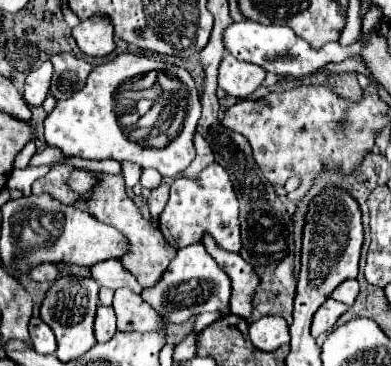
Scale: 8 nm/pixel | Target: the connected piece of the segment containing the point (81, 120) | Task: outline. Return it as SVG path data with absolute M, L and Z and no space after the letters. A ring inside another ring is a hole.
M130 52L121 53L121 55L113 57L111 61L97 65L89 75L87 85L81 91L77 91L73 97L69 97L65 101L57 101L53 113L47 115L47 119L45 119L47 145L57 147L67 157L133 161L141 167L153 167L165 177L175 177L175 175L183 173L189 167L189 163L195 159L193 137L195 137L197 123L191 119L197 119L201 115L199 93L197 93L193 77L187 71L181 71L181 83L185 83L185 91L189 91L189 111L185 111L185 119L181 119L181 131L177 131L177 135L173 135L173 139L169 139L169 143L165 143L165 147L153 147L153 143L149 143L149 135L135 131L131 127L119 125L119 115L117 115L117 105L121 103L119 87L125 81L138 75L144 75L153 70L161 71L161 65L163 62Z

